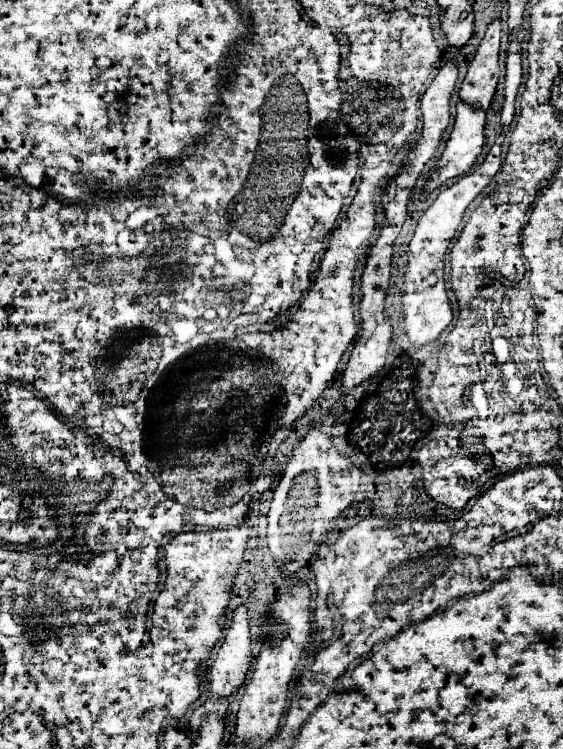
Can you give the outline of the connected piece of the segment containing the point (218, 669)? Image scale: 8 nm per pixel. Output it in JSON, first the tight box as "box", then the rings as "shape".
{"box":[206,605,252,699],"shape":[[[242,605],[234,611],[228,633],[224,635],[220,647],[214,651],[214,657],[210,659],[212,665],[206,671],[206,677],[210,677],[208,683],[210,693],[222,699],[236,695],[246,677],[244,661],[250,661],[250,657],[252,651],[250,651],[248,611]]]}

